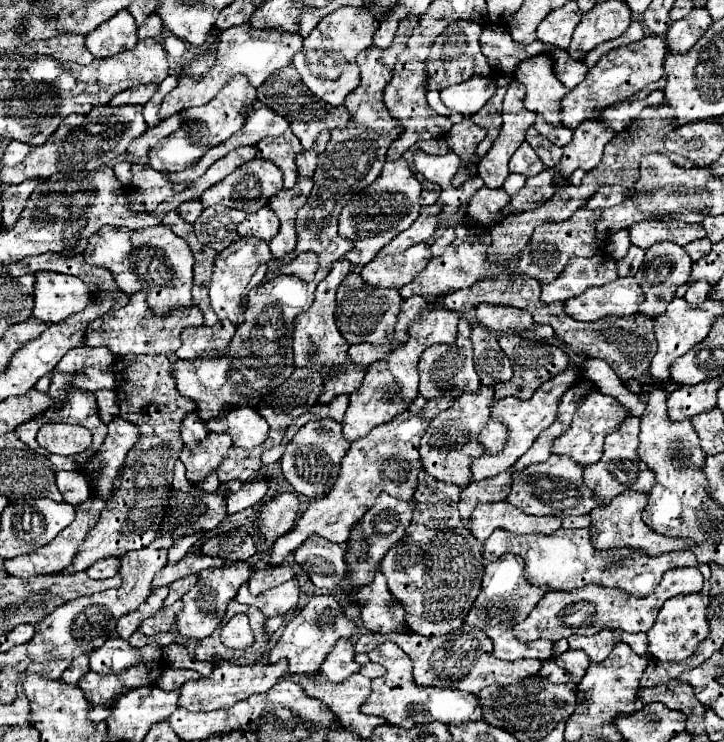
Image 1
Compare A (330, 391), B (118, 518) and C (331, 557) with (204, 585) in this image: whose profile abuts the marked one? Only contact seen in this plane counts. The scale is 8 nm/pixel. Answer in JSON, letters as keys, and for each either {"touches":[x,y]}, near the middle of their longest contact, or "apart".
{"A":"apart","B":"apart","C":"apart"}

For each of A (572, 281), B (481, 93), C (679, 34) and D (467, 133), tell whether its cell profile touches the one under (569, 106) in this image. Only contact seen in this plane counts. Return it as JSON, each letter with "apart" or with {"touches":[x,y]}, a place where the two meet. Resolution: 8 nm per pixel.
{"A":"apart","B":"apart","C":{"touches":[666,45]},"D":"apart"}

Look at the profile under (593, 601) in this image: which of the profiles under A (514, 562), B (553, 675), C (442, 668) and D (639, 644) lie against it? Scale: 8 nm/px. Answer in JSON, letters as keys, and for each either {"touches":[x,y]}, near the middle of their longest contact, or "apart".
{"A":{"touches":[524,619]},"B":"apart","C":"apart","D":{"touches":[632,632]}}

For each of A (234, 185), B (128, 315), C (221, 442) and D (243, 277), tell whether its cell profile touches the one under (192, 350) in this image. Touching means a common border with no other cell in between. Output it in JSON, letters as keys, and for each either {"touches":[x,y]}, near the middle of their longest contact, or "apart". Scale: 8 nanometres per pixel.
{"A":"apart","B":{"touches":[180,341]},"C":"apart","D":{"touches":[229,321]}}

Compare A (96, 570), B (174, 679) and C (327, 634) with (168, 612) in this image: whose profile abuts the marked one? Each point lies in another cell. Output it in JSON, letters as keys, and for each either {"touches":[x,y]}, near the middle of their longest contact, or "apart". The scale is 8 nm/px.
{"A":"apart","B":"apart","C":"apart"}

